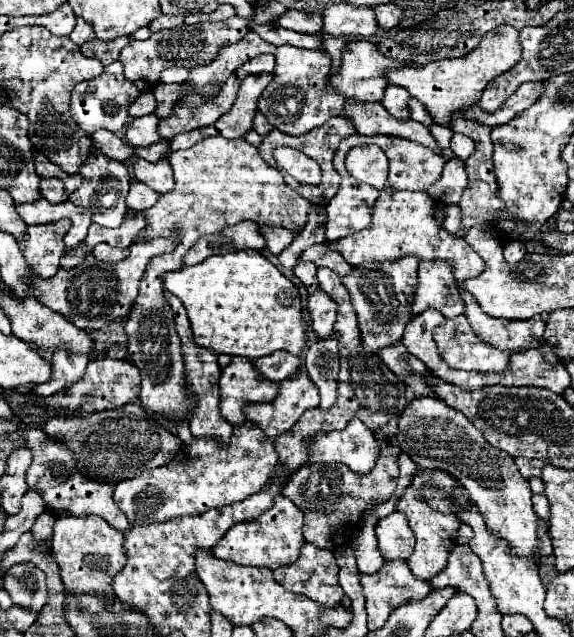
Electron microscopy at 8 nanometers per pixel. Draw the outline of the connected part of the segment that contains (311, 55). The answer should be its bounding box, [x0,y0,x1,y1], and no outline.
[258,46,344,136]

